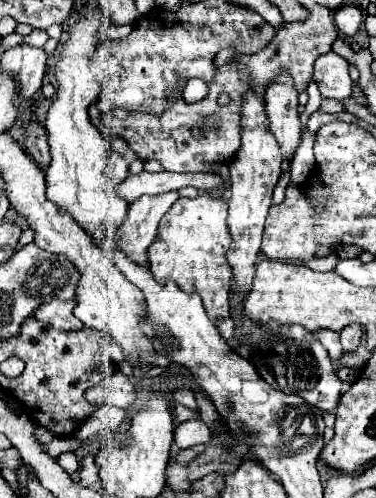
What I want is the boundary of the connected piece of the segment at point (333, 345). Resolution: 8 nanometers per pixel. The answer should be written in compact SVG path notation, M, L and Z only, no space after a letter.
M320 330L316 336L318 336L318 340L328 348L332 360L338 360L338 358L342 356L342 346L340 346L340 334L338 334L338 332Z

